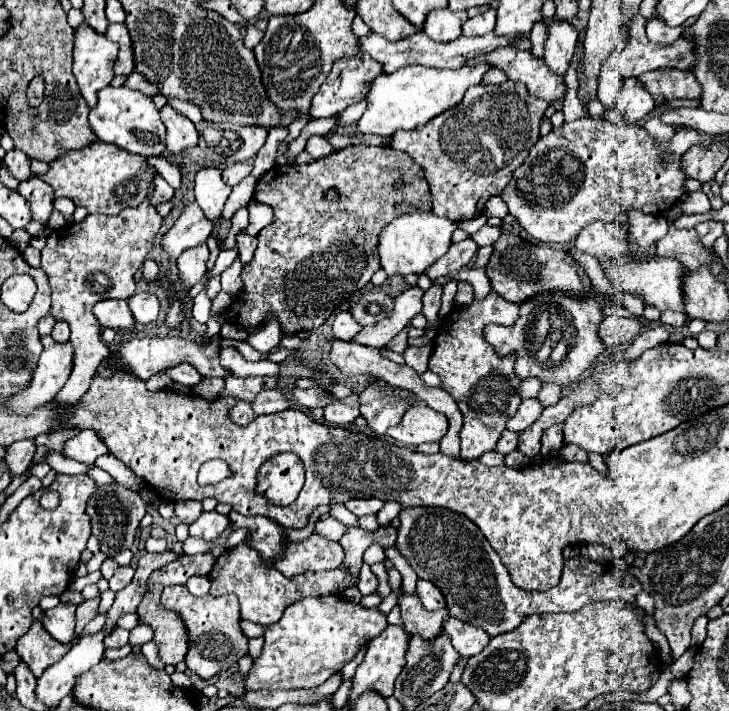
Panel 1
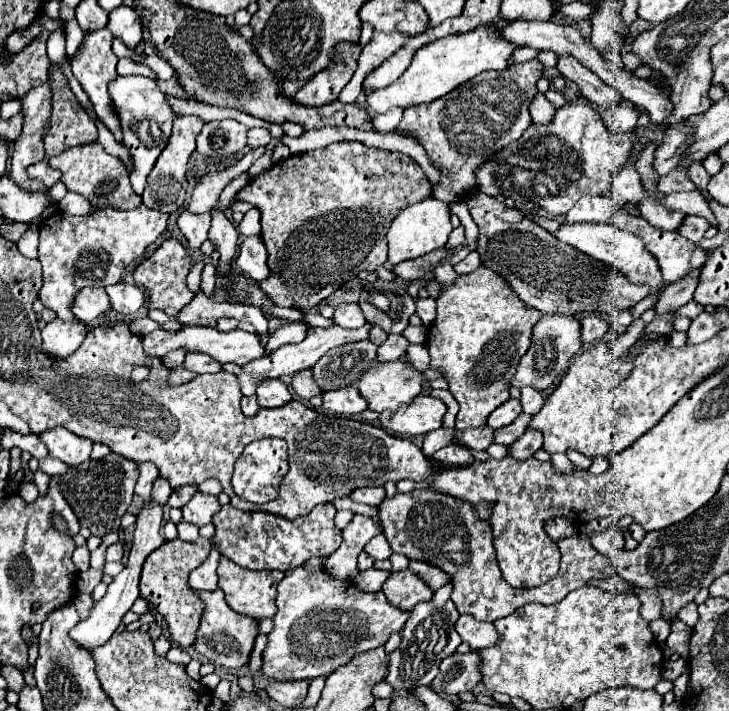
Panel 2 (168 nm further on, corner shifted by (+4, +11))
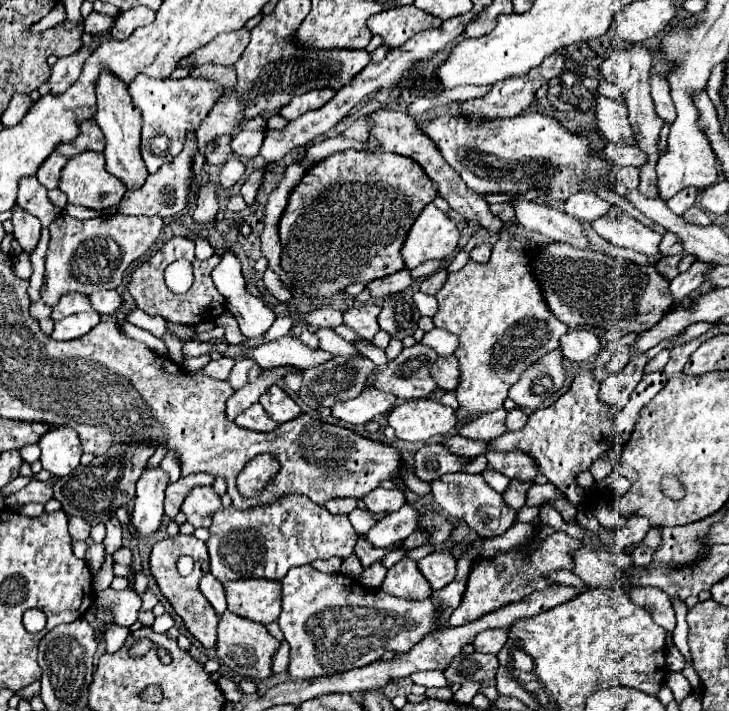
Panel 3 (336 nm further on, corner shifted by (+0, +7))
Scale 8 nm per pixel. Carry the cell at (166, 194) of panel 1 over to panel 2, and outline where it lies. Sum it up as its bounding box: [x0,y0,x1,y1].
[108,76,176,194]

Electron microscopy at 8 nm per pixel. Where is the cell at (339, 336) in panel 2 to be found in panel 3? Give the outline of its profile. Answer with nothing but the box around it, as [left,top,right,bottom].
[226,368,294,420]

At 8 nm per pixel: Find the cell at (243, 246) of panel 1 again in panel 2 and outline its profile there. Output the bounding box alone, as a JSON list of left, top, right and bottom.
[236,236,268,282]

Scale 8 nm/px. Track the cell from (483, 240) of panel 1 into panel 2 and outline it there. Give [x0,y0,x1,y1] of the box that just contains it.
[446,225,465,250]

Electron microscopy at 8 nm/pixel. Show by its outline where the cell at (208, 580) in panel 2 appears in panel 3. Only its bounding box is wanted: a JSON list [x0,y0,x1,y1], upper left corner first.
[200,572,226,616]

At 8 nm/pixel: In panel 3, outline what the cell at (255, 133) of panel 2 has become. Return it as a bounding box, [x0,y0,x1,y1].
[230,130,264,158]

